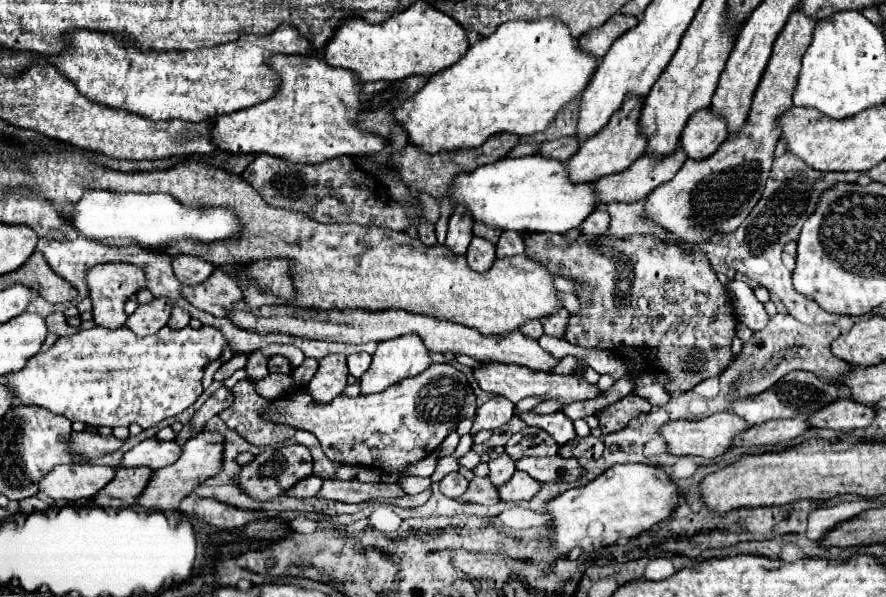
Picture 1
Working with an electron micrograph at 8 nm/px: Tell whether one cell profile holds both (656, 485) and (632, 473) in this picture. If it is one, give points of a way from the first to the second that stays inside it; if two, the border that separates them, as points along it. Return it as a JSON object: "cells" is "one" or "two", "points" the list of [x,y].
{"cells":"one","points":[[646,475]]}

